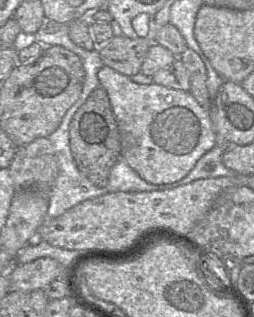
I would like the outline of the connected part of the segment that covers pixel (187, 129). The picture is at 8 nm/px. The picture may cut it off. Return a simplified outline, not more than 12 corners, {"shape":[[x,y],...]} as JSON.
{"shape":[[98,71],[123,159],[183,179],[217,145],[190,91]]}

